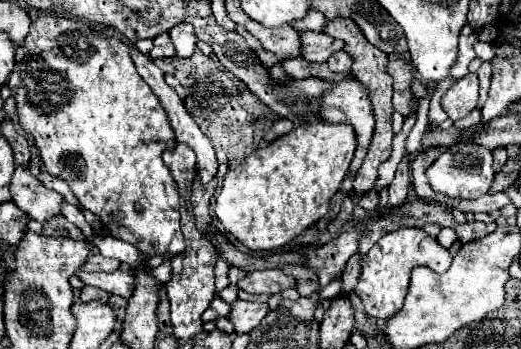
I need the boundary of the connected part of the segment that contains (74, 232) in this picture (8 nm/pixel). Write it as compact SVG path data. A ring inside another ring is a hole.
M55 217L49 219L47 223L43 223L43 233L45 235L55 235L55 237L71 237L75 241L83 241L83 233L79 227L75 227L73 223L69 223L65 217Z

